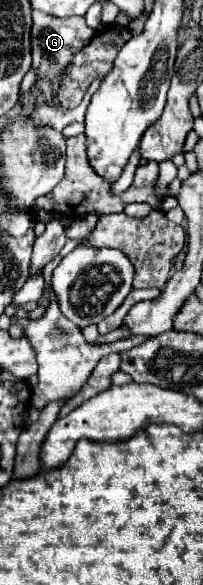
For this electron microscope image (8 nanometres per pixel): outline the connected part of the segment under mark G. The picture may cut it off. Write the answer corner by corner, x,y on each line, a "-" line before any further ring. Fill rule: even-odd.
33,17
33,29
31,29
31,47
33,47
33,67
37,69
39,77
49,77
53,83
53,91
57,91
61,73
69,65
71,57
81,51
81,47
87,45
95,35
93,29
87,27
85,17

